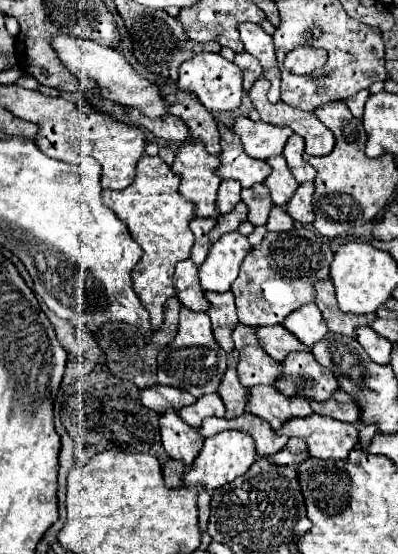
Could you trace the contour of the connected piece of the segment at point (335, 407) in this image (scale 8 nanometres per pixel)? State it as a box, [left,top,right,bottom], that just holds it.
[310,389,360,425]

